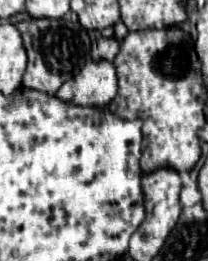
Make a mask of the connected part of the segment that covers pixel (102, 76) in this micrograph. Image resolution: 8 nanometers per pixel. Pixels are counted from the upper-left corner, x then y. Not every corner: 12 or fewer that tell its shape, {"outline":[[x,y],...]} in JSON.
{"outline":[[88,60],[58,98],[108,106],[118,92],[110,60]]}

